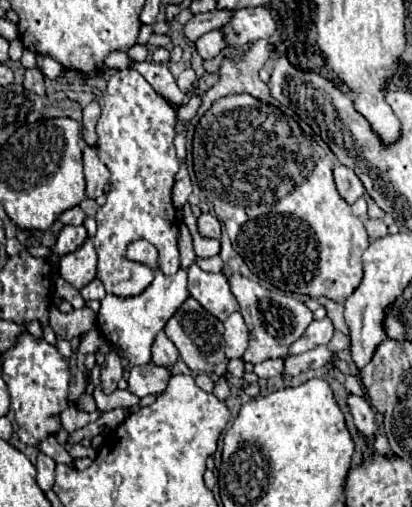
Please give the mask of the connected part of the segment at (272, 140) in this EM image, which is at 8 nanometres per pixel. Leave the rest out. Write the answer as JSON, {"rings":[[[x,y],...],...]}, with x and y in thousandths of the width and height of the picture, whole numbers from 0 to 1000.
{"rings":[[[602,185],[529,197],[476,245],[471,339],[495,387],[519,402],[529,434],[544,434],[568,493],[631,552],[660,564],[835,596],[879,552],[879,497],[893,489],[883,438],[854,422],[850,402],[820,383],[806,351],[806,312],[743,268],[723,241],[670,209],[641,205]]]}

